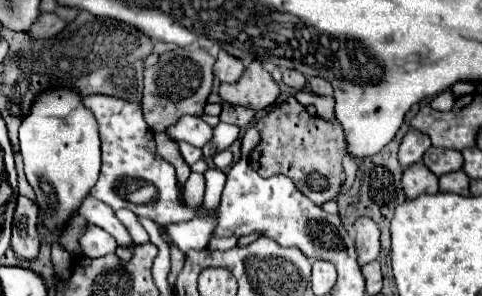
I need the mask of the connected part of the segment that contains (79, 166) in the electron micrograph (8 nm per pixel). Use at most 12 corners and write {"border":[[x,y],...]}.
{"border":[[73,90],[19,128],[41,226],[61,236],[99,178],[95,116]]}

